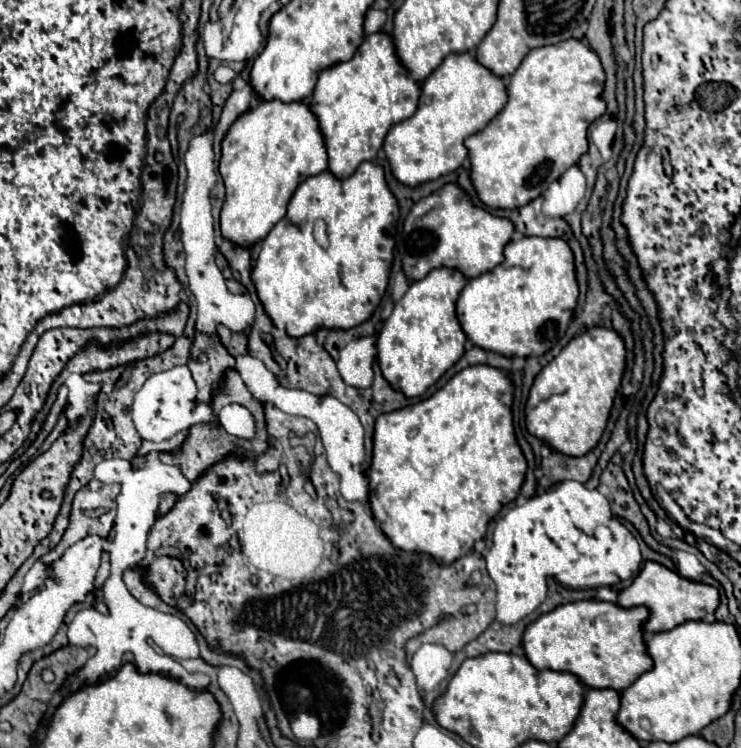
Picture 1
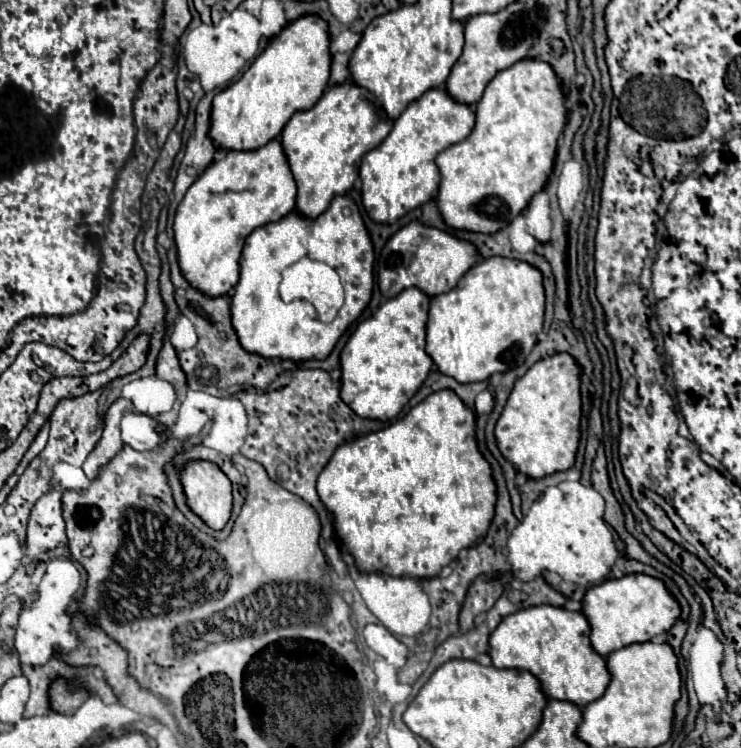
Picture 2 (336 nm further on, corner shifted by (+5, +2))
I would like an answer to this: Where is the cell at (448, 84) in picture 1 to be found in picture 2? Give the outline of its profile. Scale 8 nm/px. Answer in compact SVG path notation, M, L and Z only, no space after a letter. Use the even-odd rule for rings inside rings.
M432 88L410 102L400 118L394 120L394 128L386 140L362 158L362 204L368 216L374 222L392 224L406 212L434 198L440 184L440 170L434 162L436 156L444 148L462 142L474 130L474 122L476 116L472 108L450 98L446 88Z

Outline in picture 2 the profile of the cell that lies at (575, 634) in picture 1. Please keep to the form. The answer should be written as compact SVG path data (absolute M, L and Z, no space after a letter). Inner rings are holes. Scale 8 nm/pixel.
M530 606L526 610L518 610L510 616L506 616L498 628L494 630L494 634L490 634L490 658L492 664L496 668L520 668L520 670L528 670L532 672L540 684L542 690L548 698L556 698L556 700L568 700L578 704L580 708L588 706L590 702L598 700L608 684L610 684L610 670L606 666L606 658L600 656L592 644L590 644L590 622L582 612L570 612L566 608L558 608L558 606Z

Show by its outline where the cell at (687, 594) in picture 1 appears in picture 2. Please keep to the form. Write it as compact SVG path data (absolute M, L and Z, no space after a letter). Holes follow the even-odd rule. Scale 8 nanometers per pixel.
M628 574L620 580L606 580L590 588L582 604L582 612L592 626L590 642L602 656L636 642L648 642L668 632L680 618L680 604L668 592L666 584L648 574Z

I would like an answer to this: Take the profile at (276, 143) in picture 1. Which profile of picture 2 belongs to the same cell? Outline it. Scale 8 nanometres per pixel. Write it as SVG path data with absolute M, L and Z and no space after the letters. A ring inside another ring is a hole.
M270 140L266 146L260 146L256 150L230 150L224 160L212 162L188 188L174 218L174 240L178 246L178 262L186 280L208 296L228 294L238 284L240 278L238 264L246 236L254 228L280 220L282 216L292 212L296 206L296 192L298 186L280 140Z

